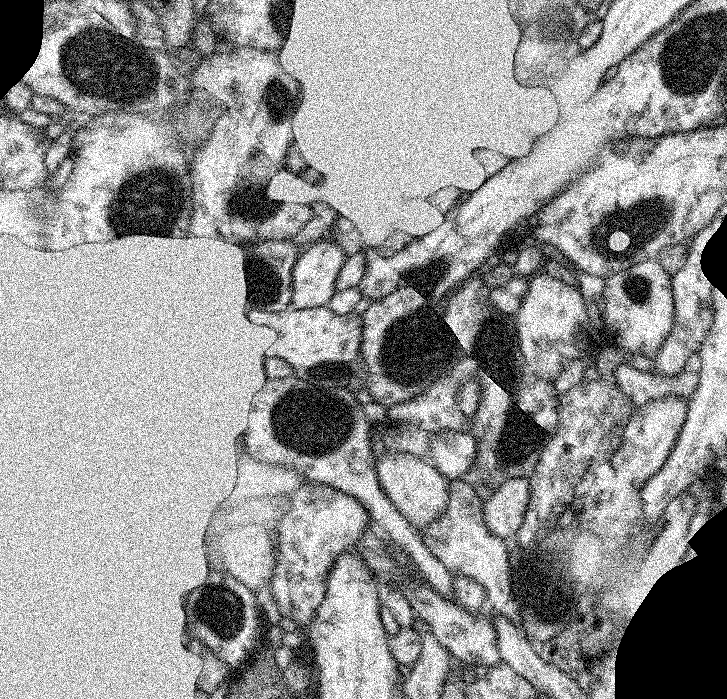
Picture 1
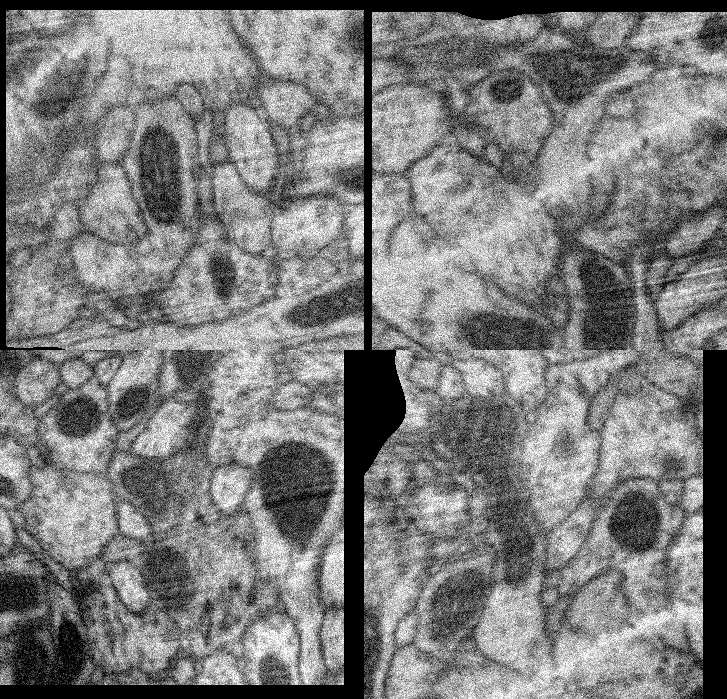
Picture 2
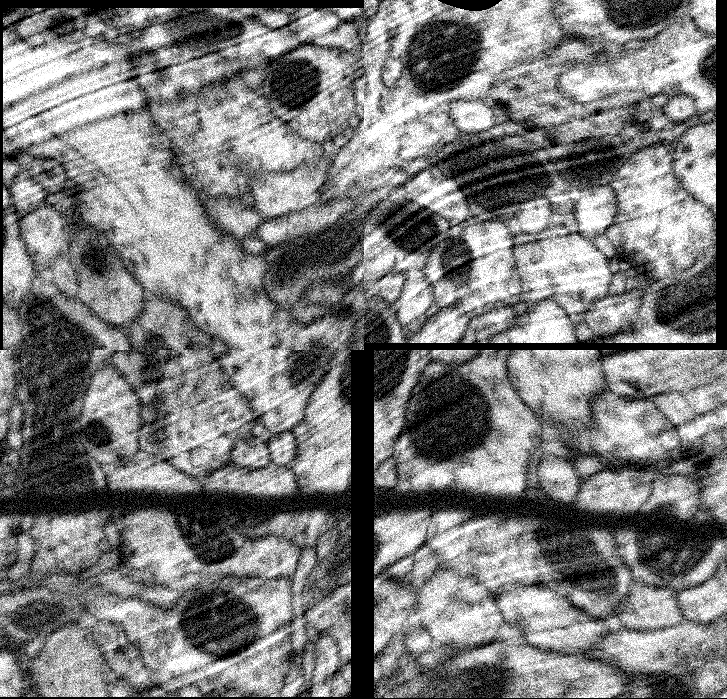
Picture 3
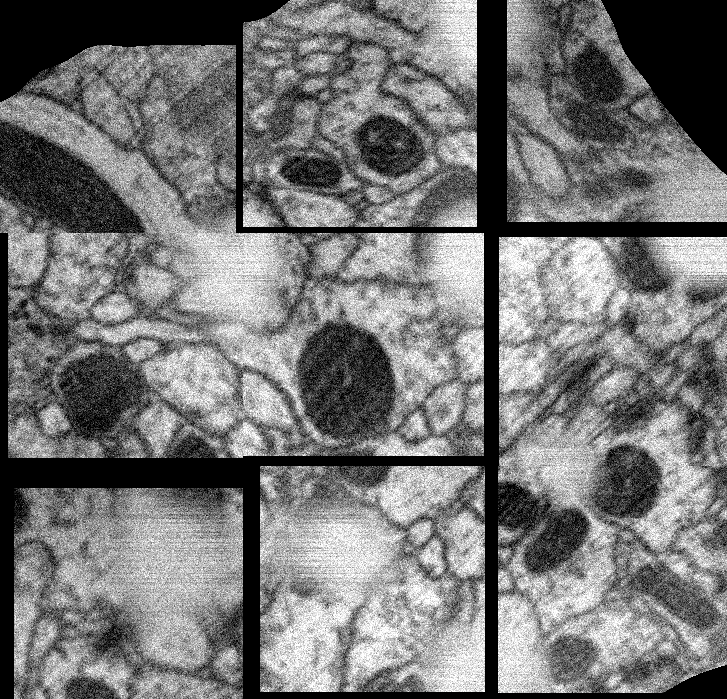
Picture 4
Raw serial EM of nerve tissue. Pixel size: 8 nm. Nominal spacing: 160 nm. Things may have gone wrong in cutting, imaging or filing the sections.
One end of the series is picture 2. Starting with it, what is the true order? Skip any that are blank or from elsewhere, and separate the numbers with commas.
2, 3, 4, 1

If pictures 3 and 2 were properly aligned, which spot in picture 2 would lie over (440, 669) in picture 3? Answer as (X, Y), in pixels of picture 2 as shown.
(376, 643)

